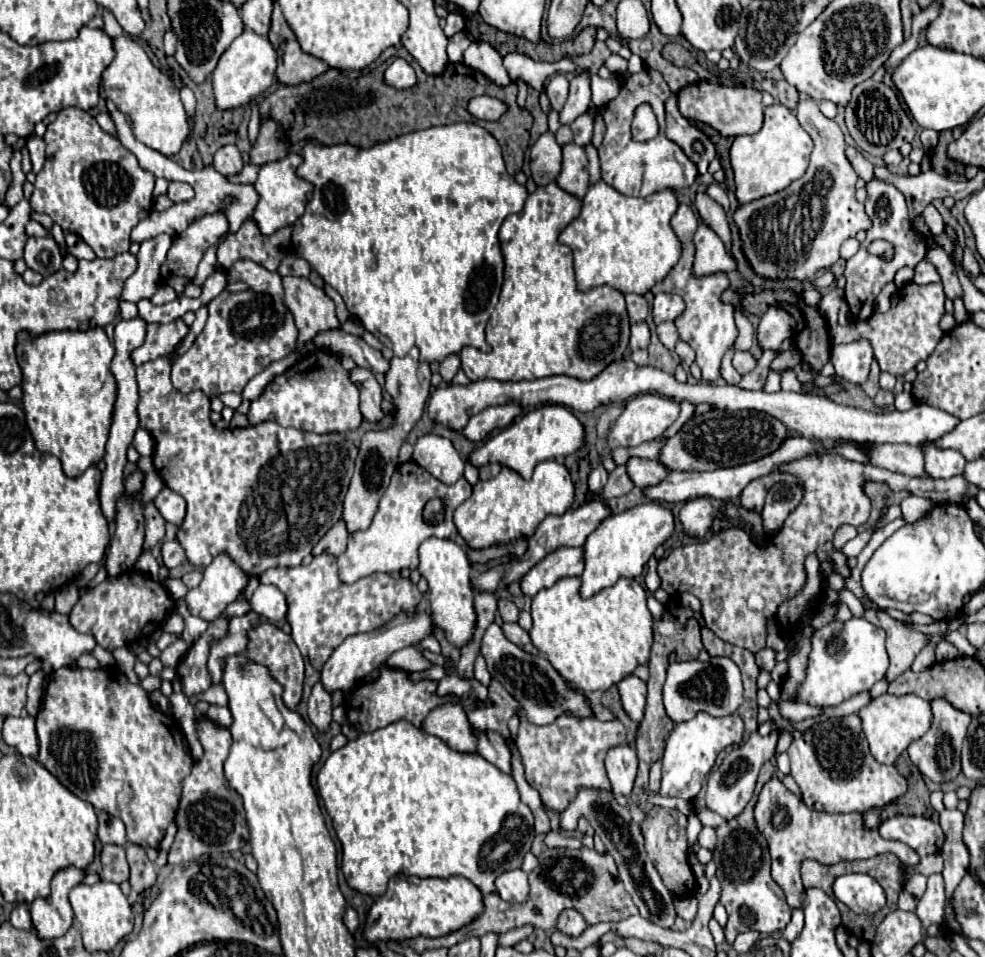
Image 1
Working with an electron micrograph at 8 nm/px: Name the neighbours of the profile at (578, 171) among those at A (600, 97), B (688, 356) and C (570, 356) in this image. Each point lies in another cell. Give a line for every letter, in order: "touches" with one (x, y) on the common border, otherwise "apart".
A: apart
B: apart
C: touches (566, 191)

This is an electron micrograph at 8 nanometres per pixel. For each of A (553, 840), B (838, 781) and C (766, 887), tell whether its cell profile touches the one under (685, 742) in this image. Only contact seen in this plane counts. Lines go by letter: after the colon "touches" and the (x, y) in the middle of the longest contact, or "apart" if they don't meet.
A: apart
B: apart
C: touches (697, 794)

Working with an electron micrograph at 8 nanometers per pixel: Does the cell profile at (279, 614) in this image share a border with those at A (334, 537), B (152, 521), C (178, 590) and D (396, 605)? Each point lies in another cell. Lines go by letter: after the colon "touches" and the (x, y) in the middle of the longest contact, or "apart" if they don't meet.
A: apart
B: apart
C: apart
D: touches (283, 593)

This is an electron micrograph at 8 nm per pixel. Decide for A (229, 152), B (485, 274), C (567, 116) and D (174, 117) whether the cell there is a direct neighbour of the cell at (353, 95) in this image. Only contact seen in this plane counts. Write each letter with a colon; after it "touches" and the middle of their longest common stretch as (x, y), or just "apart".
A: apart
B: touches (430, 127)
C: apart
D: apart

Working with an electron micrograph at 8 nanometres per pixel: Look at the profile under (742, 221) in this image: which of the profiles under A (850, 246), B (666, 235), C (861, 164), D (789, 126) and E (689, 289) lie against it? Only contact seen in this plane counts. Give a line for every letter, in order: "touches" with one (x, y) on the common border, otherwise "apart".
A: touches (842, 243)
B: apart
C: touches (850, 163)
D: touches (794, 179)
E: apart

